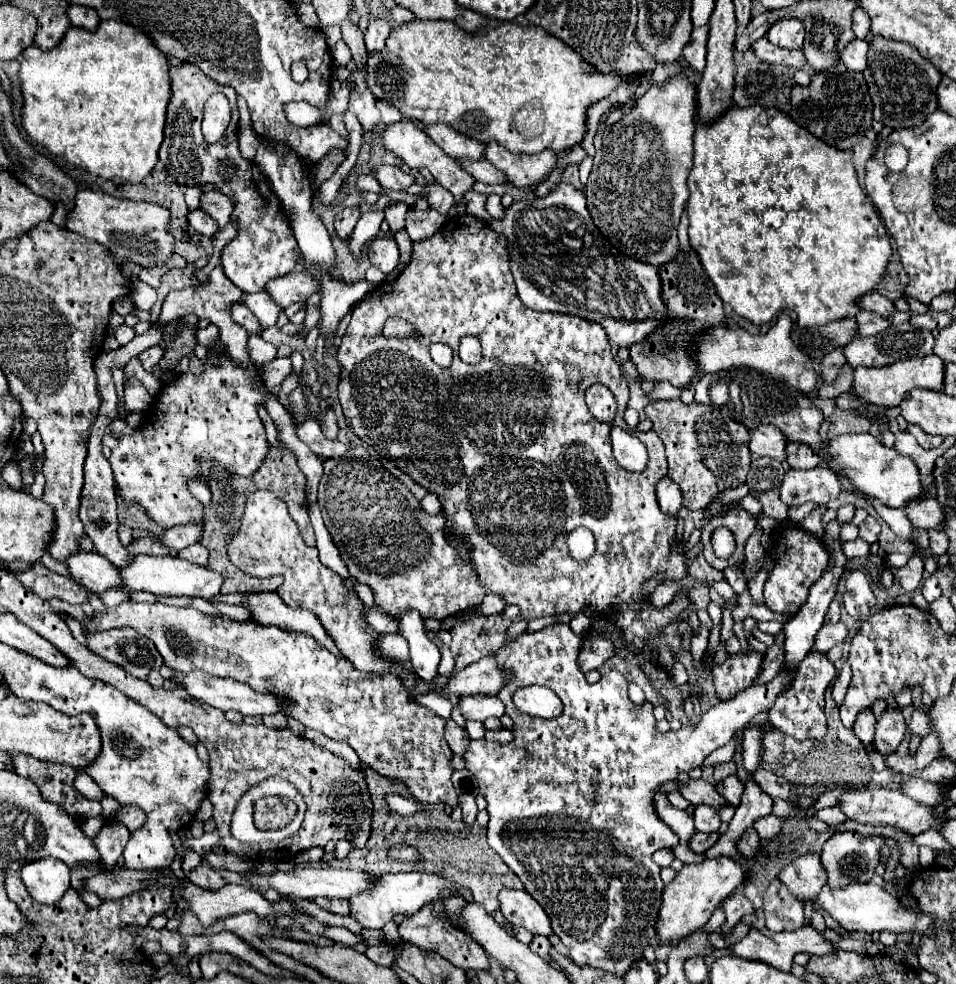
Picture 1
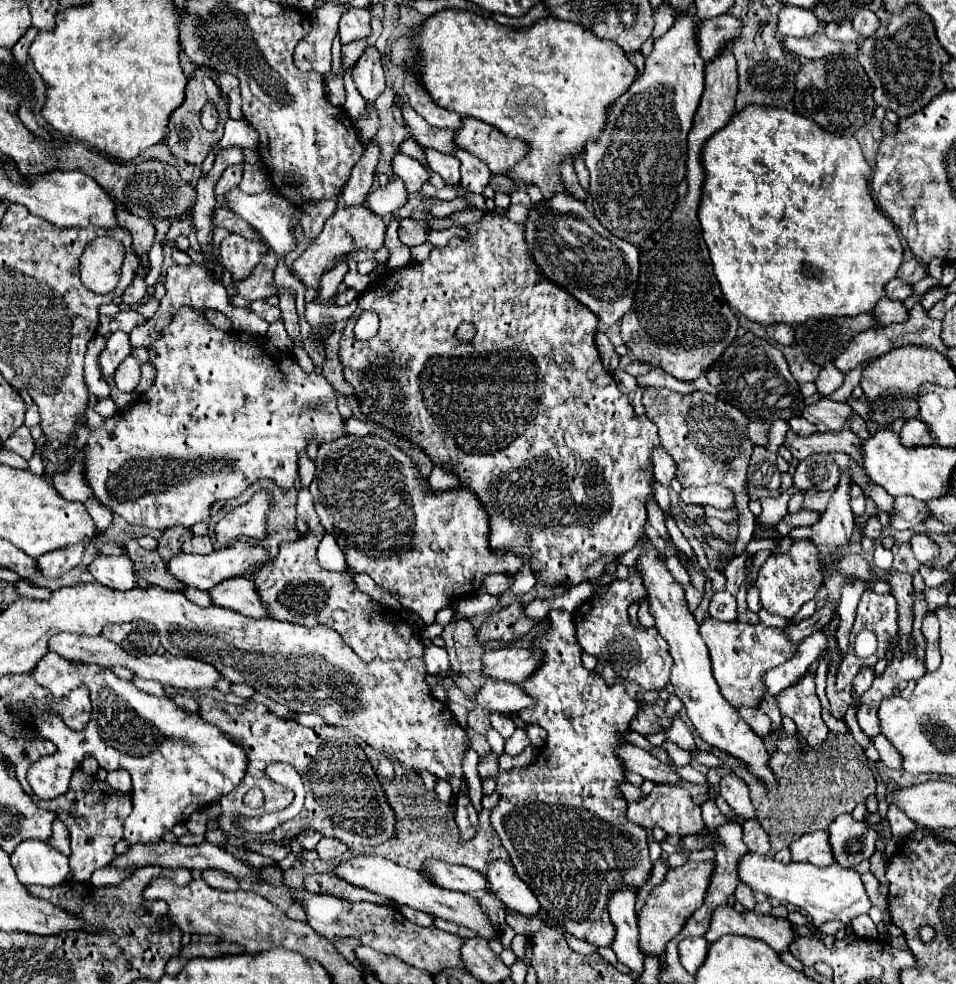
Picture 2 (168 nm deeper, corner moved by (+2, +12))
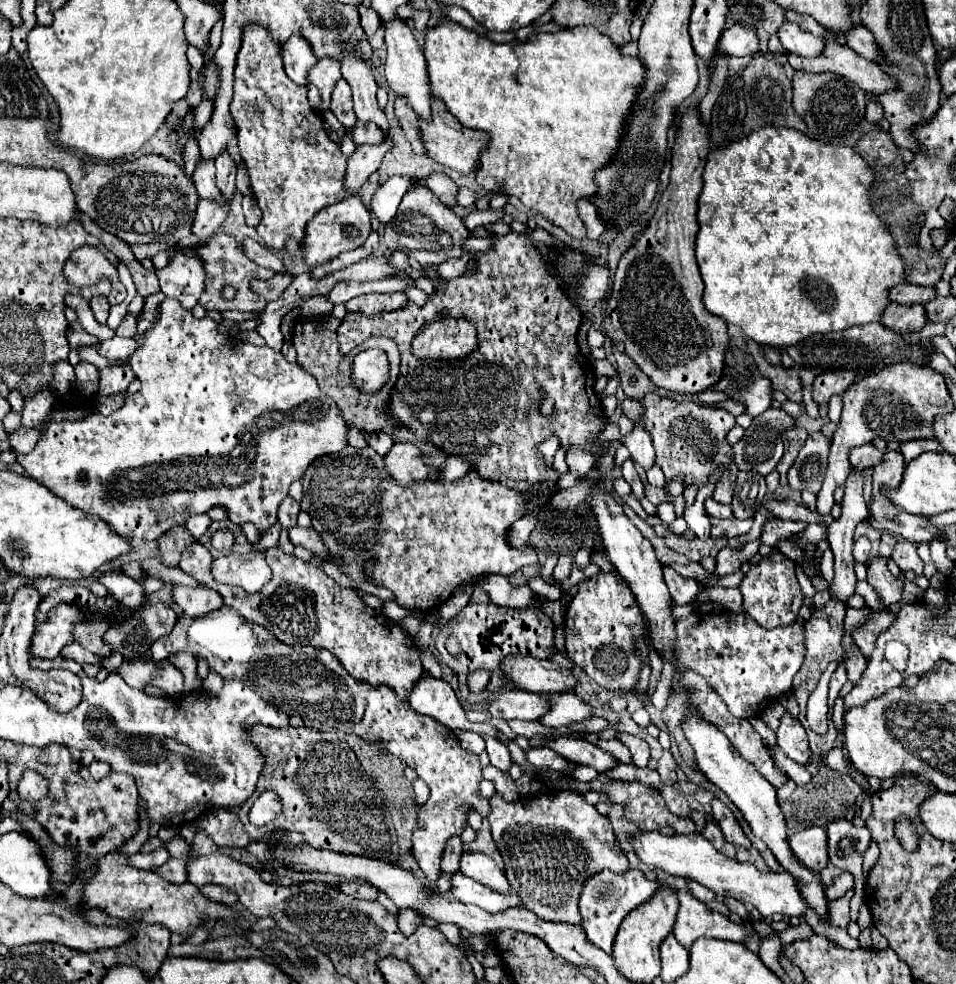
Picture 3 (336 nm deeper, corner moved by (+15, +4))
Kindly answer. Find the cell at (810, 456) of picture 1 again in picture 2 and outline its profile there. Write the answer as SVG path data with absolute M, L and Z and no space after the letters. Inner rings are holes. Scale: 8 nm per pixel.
M802 416L790 418L788 424L790 424L790 428L792 428L796 434L800 434L800 436L812 436L814 432L818 432L818 428L816 428L814 424L810 424L808 420L804 420Z

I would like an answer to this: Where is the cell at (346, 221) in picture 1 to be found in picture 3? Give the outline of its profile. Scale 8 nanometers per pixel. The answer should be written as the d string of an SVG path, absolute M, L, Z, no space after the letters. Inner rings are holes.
M387 138L379 145L358 145L355 152L349 156L347 162L347 174L345 174L345 186L349 192L357 192L361 184L378 170L382 159L394 143L392 138Z

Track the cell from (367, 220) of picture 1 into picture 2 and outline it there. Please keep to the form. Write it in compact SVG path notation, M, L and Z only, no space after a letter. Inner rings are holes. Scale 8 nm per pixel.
M394 178L388 182L388 186L378 188L368 194L366 208L374 214L394 214L408 198L408 192L404 188L404 182Z

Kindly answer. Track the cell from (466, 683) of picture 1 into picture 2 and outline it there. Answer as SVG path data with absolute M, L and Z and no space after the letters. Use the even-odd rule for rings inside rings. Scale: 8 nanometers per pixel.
M504 646L496 650L486 650L480 662L484 676L492 680L522 684L522 680L526 680L538 668L540 656L536 652L530 652L530 648Z

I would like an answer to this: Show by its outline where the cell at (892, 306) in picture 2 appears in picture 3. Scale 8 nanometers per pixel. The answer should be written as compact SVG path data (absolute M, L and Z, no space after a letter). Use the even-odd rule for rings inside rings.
M889 304L885 310L885 316L881 318L881 324L887 328L907 334L907 332L921 332L921 328L927 324L925 306L923 304Z

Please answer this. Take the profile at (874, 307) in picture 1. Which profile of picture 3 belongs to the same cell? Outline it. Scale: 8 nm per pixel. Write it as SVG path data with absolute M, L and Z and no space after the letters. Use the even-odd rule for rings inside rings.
M899 284L891 290L891 300L897 304L927 304L937 296L933 286L915 286L915 284Z

